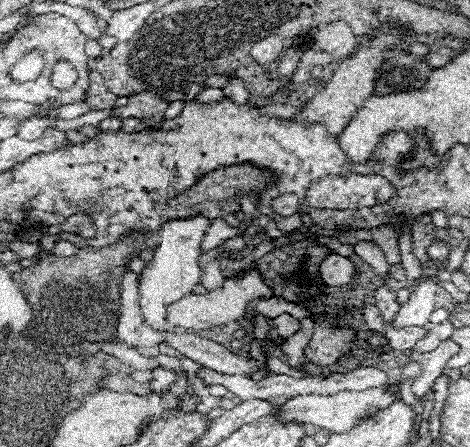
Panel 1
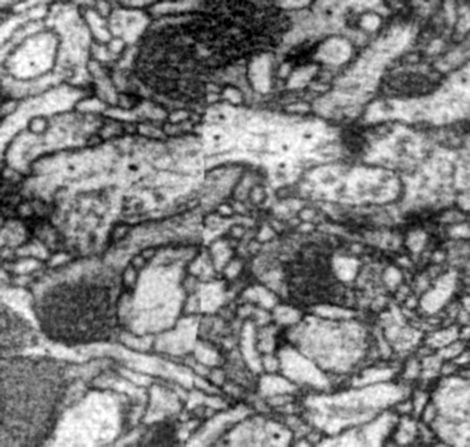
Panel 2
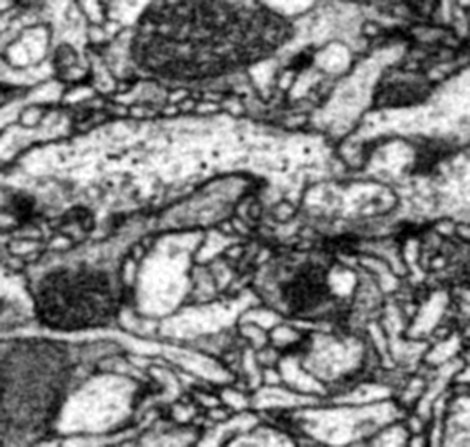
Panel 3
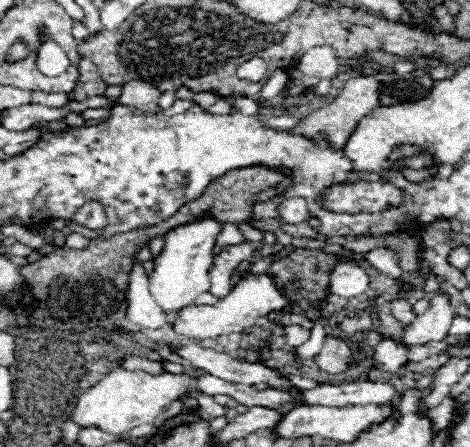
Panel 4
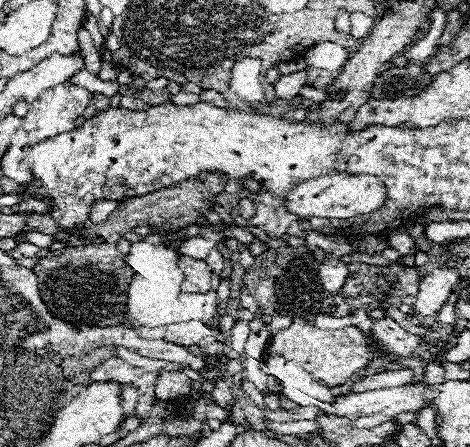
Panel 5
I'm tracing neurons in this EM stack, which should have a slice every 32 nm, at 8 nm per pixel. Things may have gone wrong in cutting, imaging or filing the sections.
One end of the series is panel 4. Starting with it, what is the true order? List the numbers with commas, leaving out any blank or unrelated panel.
4, 1, 3, 2, 5

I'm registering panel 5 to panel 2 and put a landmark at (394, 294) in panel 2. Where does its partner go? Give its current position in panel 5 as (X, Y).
(385, 300)

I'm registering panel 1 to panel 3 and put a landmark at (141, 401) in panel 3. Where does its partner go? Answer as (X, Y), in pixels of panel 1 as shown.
(141, 418)

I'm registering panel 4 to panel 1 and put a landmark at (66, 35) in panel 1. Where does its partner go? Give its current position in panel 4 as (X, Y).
(55, 19)

